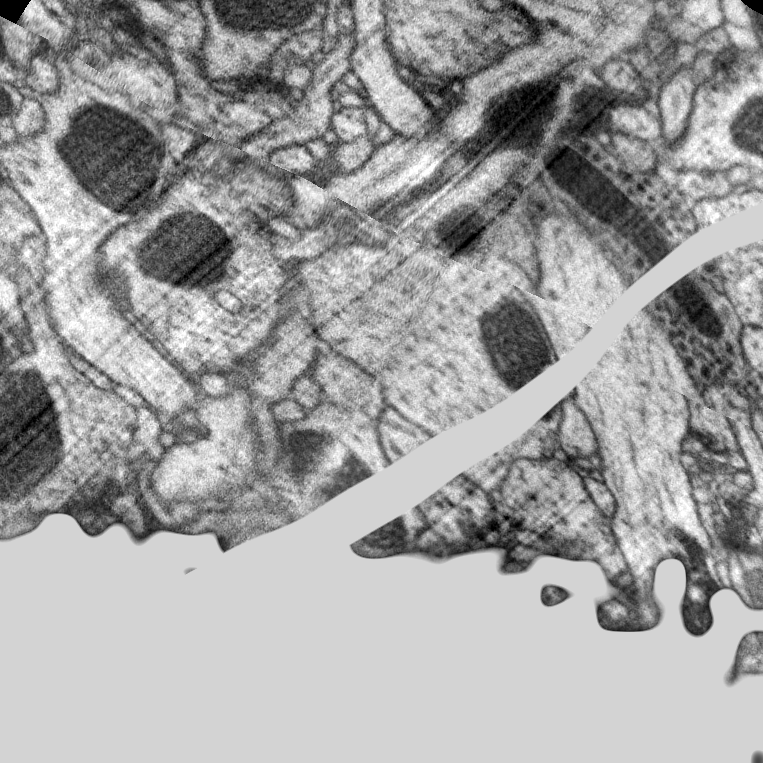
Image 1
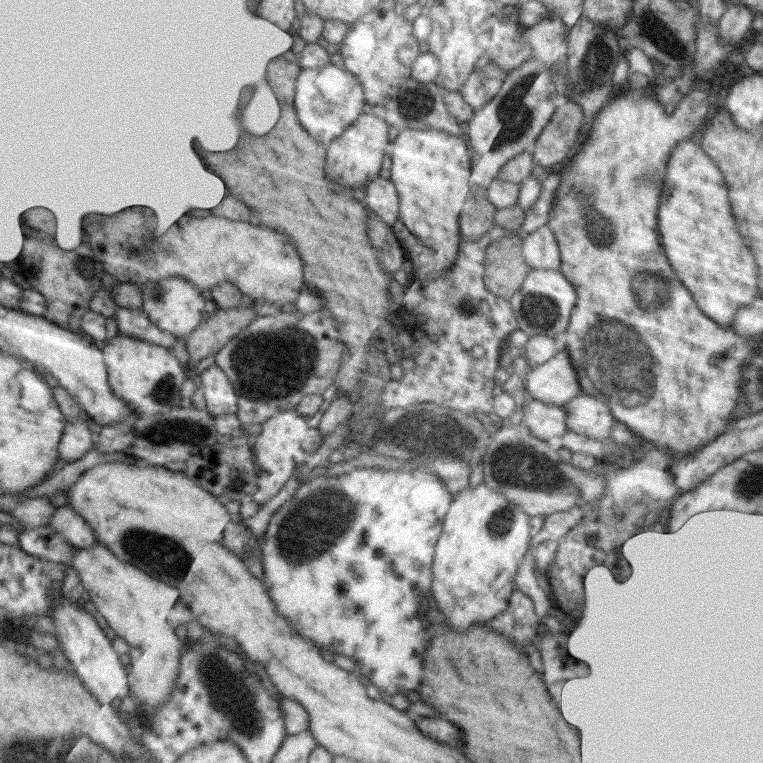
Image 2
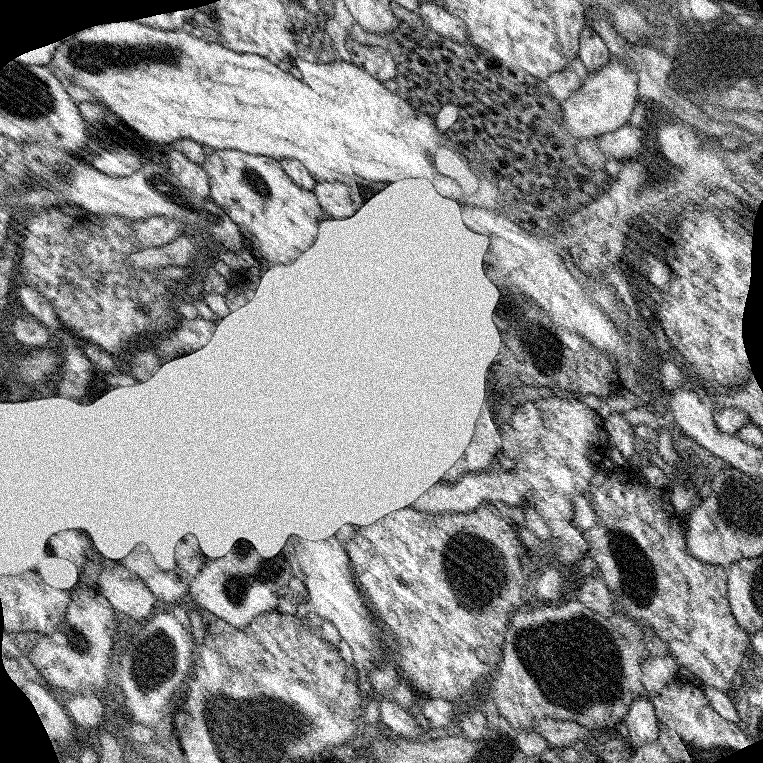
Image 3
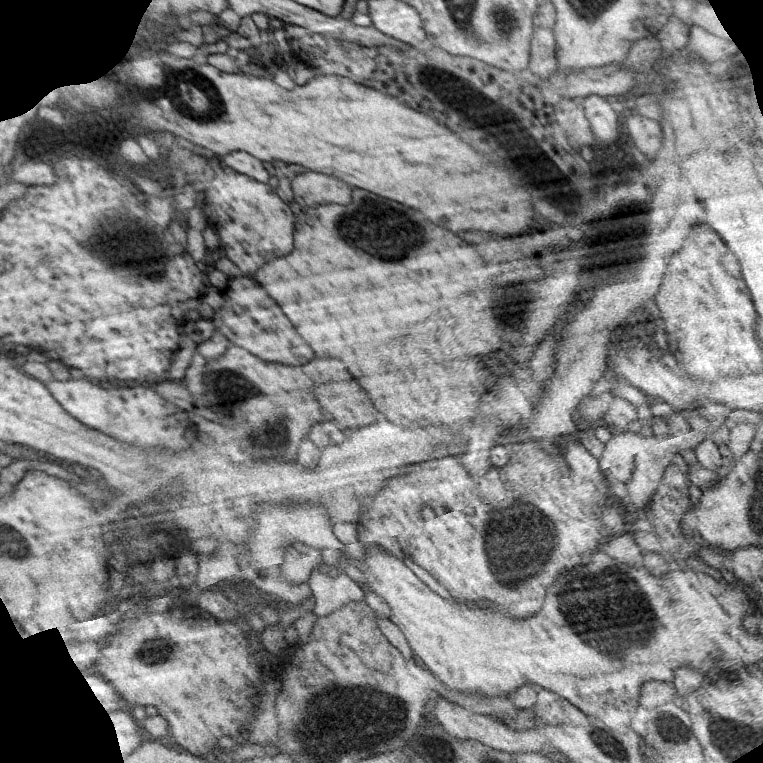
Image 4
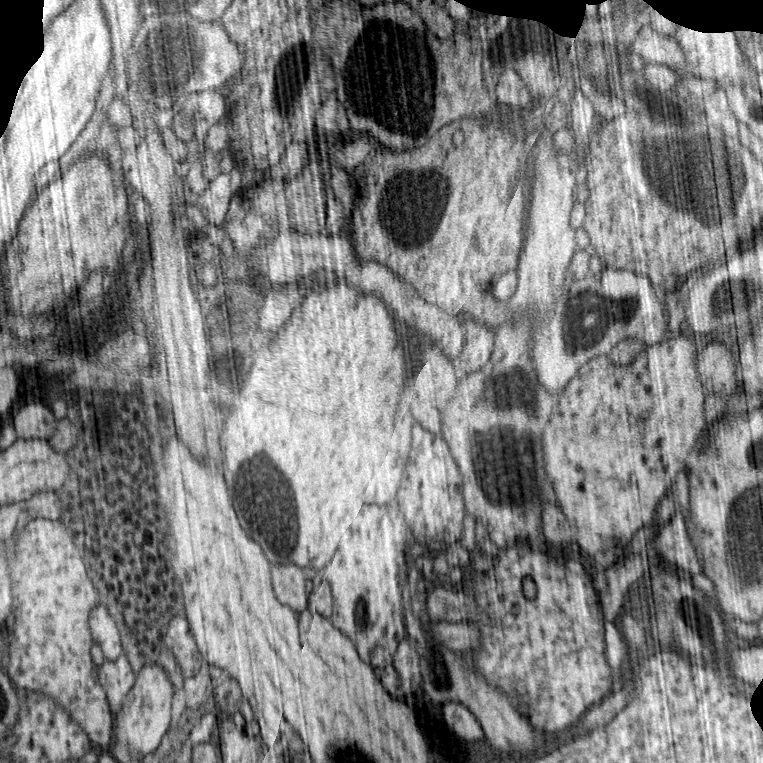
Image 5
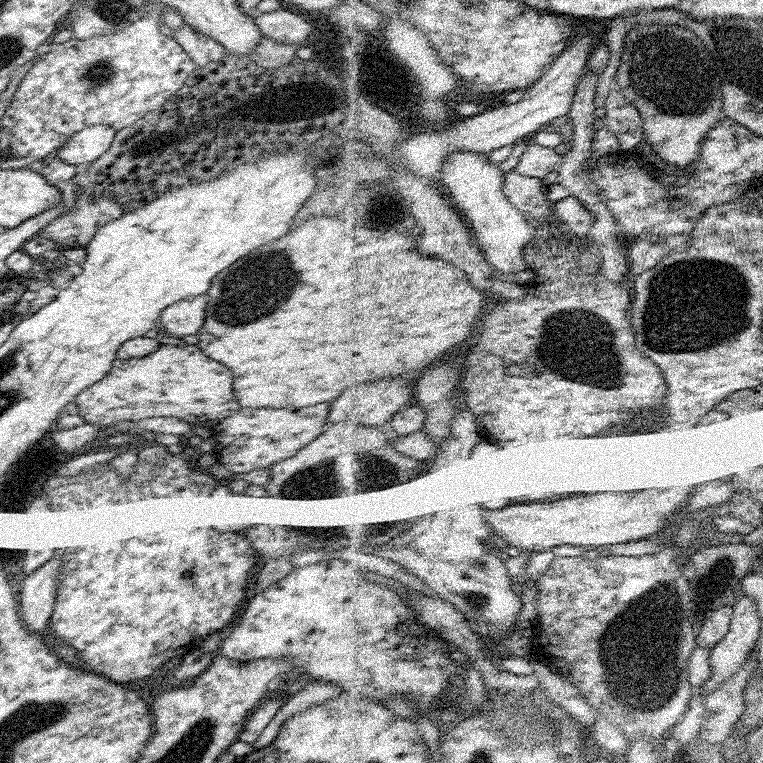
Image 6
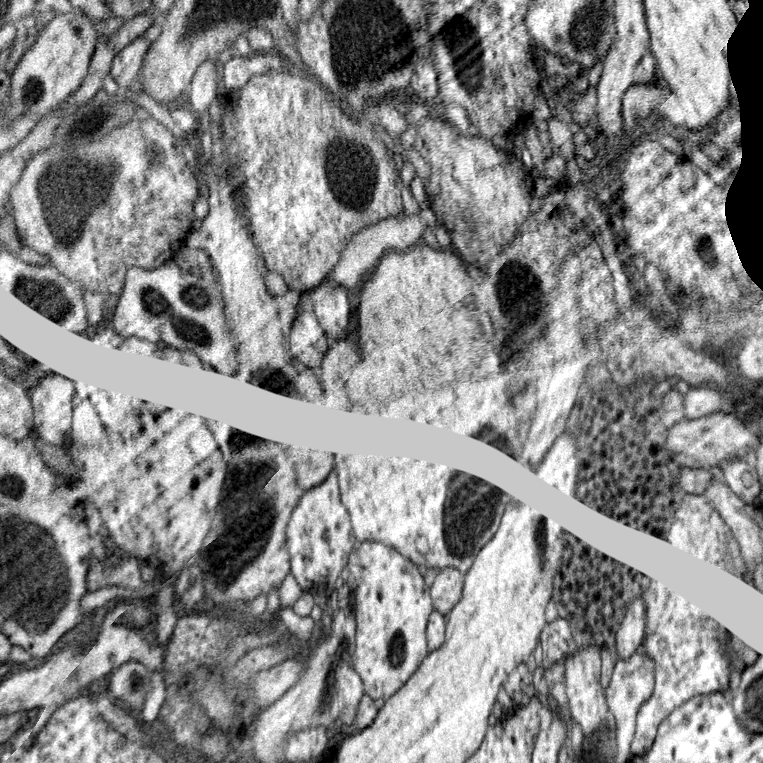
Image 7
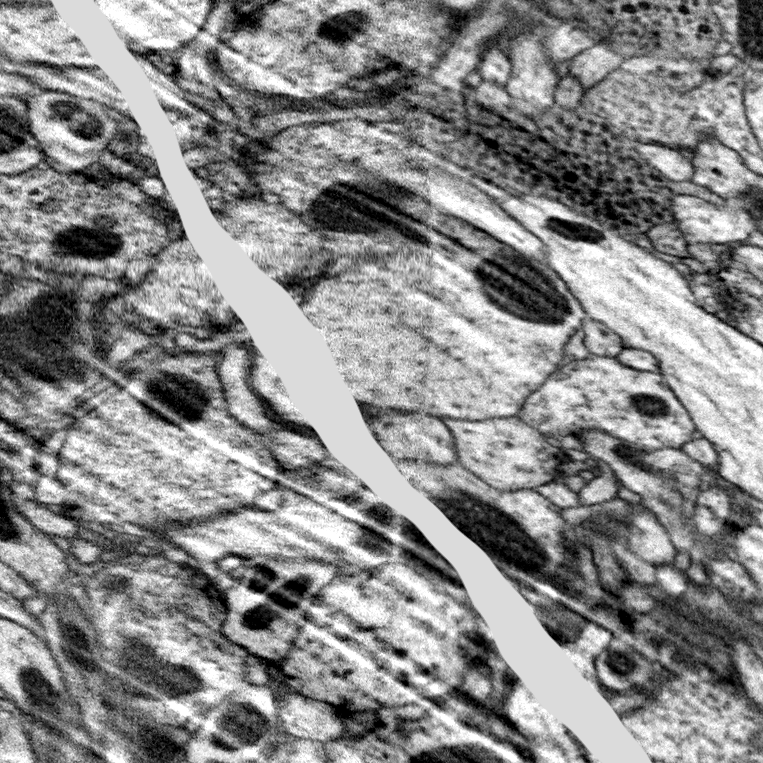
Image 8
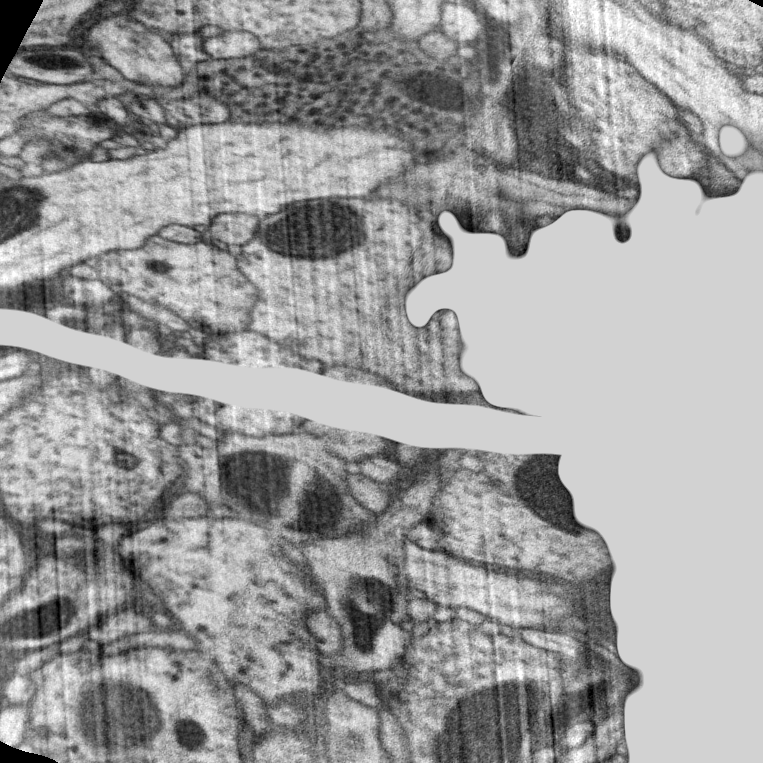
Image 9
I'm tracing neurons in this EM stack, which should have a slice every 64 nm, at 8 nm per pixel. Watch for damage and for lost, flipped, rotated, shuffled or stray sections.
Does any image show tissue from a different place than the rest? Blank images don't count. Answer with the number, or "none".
2

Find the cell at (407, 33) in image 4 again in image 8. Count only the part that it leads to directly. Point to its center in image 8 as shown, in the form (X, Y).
(666, 161)

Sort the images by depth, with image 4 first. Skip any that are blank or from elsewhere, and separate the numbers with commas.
4, 1, 6, 9, 5, 3, 7, 8

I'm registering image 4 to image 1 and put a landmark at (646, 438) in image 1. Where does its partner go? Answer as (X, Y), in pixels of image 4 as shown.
(304, 120)

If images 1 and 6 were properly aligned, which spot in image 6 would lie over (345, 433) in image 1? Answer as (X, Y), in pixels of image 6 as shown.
(349, 443)

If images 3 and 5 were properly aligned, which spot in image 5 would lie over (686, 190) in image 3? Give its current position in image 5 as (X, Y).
(19, 346)

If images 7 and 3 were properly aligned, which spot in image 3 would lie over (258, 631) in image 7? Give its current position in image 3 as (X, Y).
(160, 288)

